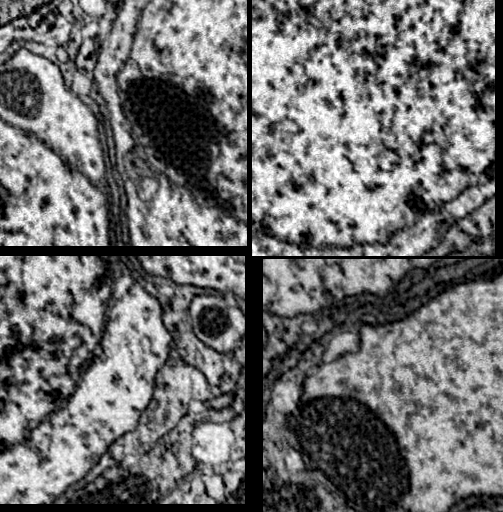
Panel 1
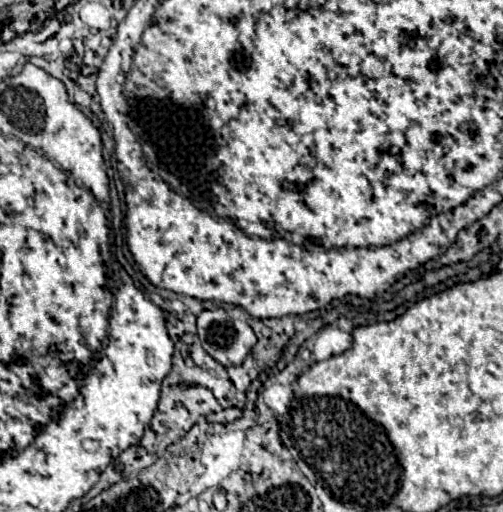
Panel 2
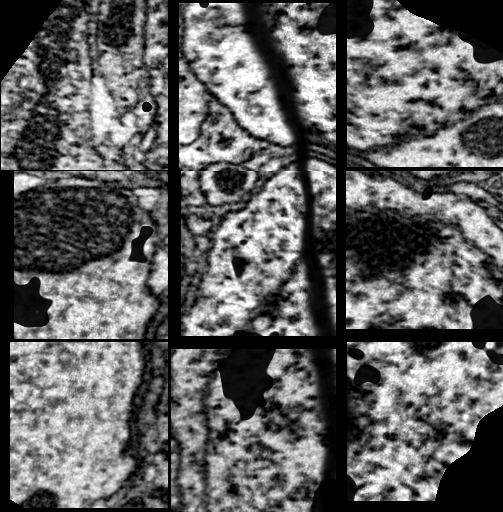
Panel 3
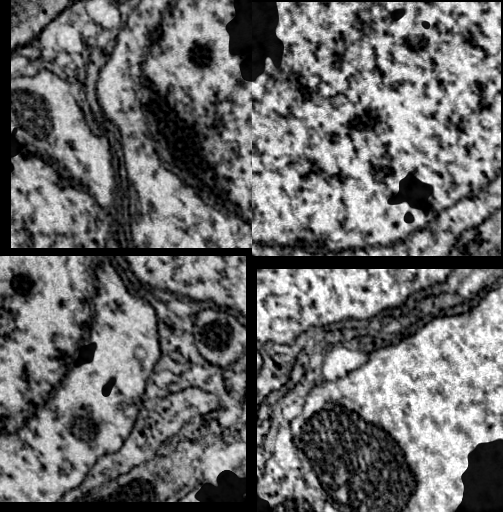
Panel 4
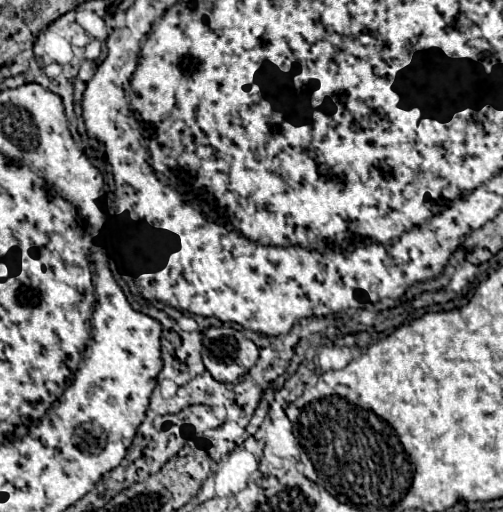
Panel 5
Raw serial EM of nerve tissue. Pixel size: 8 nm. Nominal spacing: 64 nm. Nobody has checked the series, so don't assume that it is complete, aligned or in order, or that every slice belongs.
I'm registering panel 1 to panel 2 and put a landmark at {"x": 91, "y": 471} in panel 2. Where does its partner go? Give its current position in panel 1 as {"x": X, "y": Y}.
{"x": 84, "y": 462}

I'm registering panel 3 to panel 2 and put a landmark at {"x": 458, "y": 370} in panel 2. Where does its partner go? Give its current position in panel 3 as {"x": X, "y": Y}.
{"x": 67, "y": 363}

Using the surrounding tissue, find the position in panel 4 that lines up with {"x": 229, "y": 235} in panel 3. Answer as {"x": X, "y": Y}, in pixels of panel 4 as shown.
{"x": 277, "y": 322}

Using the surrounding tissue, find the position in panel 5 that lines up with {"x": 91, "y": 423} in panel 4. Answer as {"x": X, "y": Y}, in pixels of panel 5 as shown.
{"x": 97, "y": 434}

